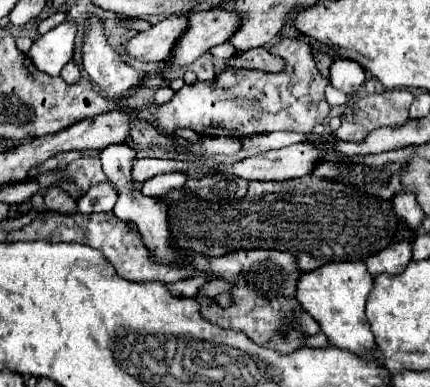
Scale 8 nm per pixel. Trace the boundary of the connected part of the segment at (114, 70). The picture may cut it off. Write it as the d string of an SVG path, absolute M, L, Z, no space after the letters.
M90 18L88 24L88 36L84 42L84 70L92 78L92 82L100 88L100 92L116 102L126 96L130 86L138 84L140 76L144 72L138 72L130 68L118 52L114 52L104 38L104 28L98 22L98 18Z

